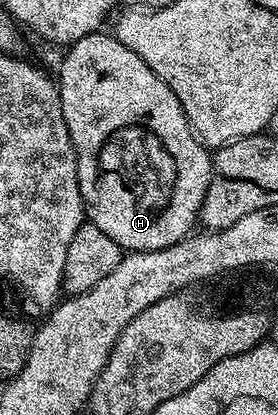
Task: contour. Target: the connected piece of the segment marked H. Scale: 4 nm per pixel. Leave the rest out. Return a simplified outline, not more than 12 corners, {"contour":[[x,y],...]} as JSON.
{"contour":[[109,31],[56,83],[85,219],[191,235],[213,176],[168,82]]}

